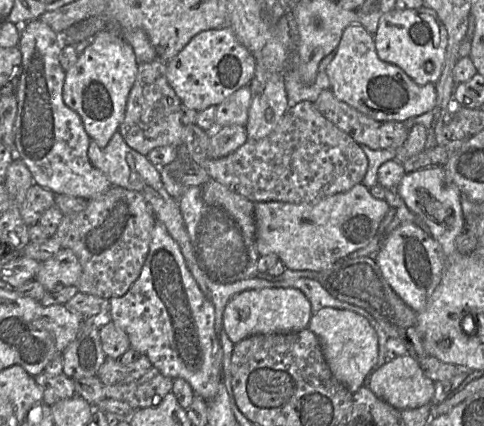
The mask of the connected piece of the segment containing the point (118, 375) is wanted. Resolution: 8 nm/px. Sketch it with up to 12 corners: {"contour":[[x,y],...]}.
{"contour":[[145,355],[123,365],[106,357],[97,377],[106,398],[134,410],[172,391]]}

